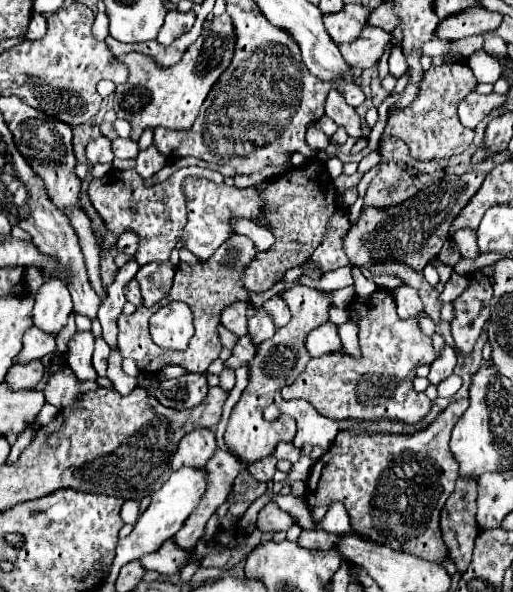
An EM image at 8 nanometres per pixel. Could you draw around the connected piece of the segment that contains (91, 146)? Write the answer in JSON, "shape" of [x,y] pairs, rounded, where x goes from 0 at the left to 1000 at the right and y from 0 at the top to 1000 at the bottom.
{"shape":[[[195,228],[183,242],[172,242],[168,265],[175,269],[179,279],[187,279],[187,275],[218,275],[222,258],[214,252],[214,235],[203,231],[203,228]]]}

